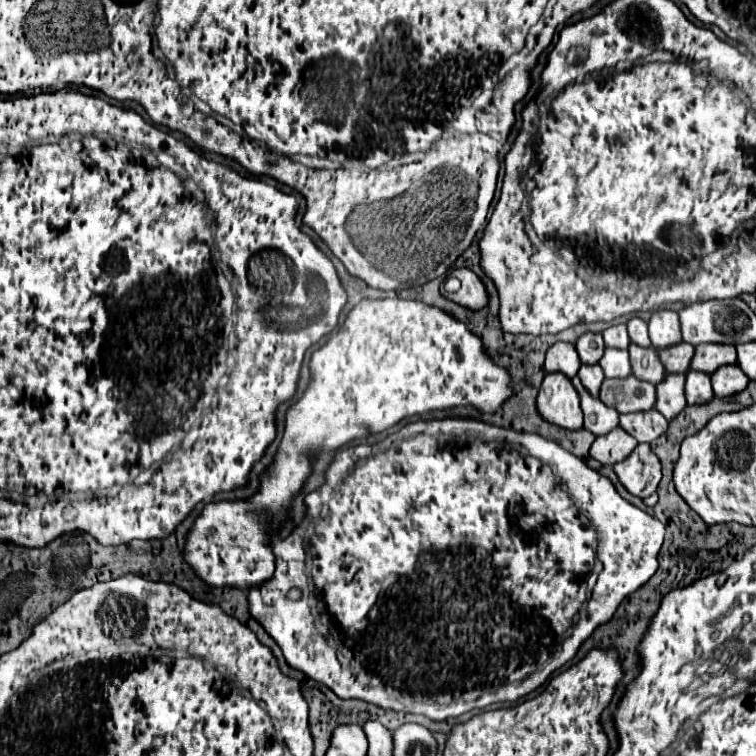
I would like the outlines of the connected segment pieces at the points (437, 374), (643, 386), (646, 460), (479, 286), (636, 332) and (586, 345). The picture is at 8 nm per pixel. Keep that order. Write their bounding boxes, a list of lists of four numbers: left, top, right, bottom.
[[185,301,511,591],[601,375,657,413],[615,445,661,497],[443,269,487,311],[627,317,651,347],[575,333,603,365]]

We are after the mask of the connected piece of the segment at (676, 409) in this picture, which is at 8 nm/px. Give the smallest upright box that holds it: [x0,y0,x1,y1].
[657,375,685,421]

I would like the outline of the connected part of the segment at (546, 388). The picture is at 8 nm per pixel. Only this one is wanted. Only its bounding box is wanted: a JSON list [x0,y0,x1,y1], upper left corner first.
[537,373,583,431]

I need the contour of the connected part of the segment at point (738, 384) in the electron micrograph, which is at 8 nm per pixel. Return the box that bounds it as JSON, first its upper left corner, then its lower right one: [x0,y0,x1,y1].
[711,365,749,399]

